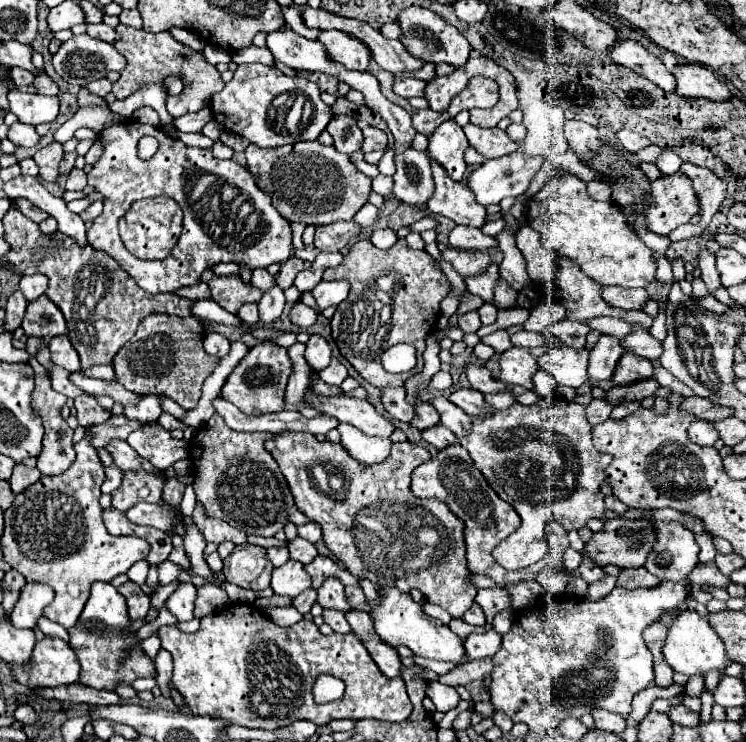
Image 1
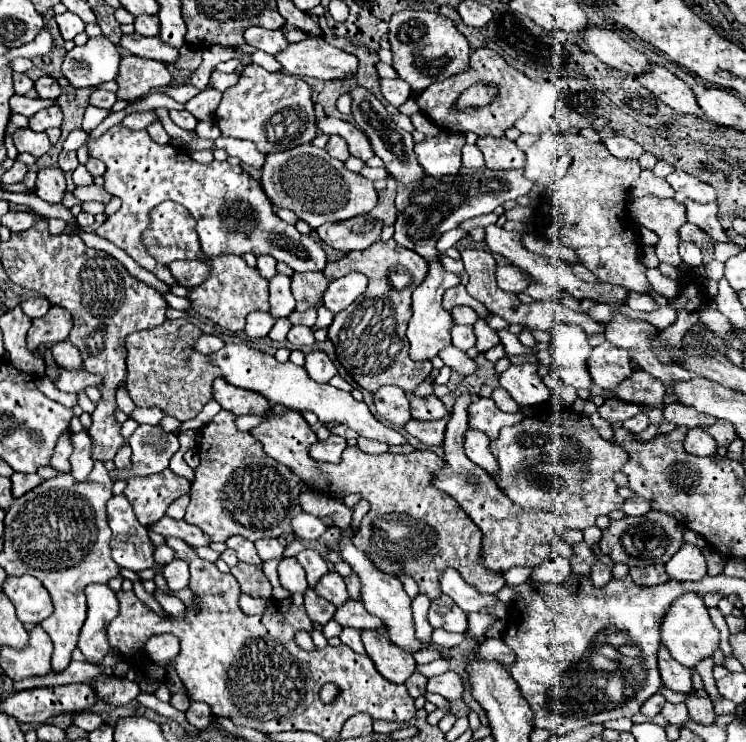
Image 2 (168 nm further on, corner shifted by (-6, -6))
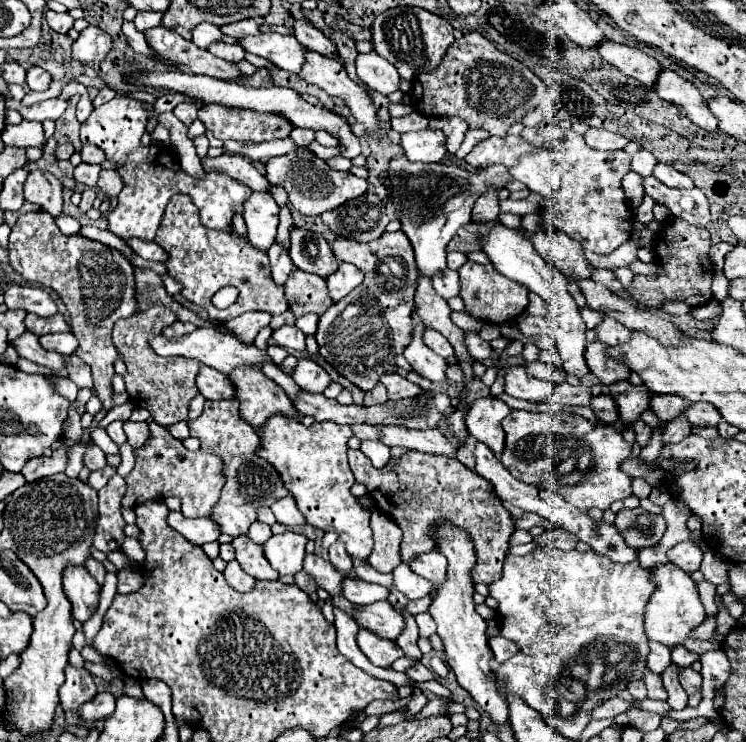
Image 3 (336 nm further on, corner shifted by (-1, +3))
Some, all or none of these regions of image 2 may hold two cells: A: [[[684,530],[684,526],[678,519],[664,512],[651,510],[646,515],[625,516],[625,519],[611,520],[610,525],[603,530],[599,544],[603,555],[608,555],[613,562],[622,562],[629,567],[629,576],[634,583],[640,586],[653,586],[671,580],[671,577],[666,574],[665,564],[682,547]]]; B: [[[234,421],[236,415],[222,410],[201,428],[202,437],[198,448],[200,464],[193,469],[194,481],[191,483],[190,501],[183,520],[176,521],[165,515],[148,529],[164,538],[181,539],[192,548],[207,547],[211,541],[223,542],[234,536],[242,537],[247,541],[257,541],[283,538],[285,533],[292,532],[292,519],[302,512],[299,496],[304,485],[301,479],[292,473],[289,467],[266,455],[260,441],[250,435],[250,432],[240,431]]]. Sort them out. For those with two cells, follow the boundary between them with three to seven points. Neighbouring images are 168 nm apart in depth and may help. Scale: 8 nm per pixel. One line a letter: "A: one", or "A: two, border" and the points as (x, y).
A: two, border (665, 563), (654, 562), (644, 566), (629, 567)
B: two, border (182, 520), (199, 527), (211, 540)

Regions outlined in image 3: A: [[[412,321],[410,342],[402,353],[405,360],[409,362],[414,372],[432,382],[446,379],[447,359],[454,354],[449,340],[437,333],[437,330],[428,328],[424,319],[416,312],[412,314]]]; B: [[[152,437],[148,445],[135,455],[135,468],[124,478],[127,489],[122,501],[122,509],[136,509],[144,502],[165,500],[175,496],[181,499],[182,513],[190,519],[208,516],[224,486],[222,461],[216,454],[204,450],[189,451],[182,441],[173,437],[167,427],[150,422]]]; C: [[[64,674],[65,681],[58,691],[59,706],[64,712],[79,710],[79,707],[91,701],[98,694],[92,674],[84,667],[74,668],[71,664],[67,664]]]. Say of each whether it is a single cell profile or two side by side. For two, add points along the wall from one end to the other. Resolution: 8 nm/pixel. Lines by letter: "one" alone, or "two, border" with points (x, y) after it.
A: two, border (428, 329), (423, 333), (424, 343), (446, 360)
B: one
C: one

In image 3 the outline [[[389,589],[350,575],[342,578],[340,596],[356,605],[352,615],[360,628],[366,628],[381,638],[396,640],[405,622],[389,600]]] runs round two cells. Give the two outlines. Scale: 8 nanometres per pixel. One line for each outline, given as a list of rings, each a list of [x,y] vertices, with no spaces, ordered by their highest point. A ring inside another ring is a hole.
[[[350,575],[342,578],[340,596],[354,605],[367,605],[388,598],[389,589]]]
[[[386,599],[373,604],[356,605],[352,617],[360,628],[391,640],[396,640],[405,627],[399,610]]]

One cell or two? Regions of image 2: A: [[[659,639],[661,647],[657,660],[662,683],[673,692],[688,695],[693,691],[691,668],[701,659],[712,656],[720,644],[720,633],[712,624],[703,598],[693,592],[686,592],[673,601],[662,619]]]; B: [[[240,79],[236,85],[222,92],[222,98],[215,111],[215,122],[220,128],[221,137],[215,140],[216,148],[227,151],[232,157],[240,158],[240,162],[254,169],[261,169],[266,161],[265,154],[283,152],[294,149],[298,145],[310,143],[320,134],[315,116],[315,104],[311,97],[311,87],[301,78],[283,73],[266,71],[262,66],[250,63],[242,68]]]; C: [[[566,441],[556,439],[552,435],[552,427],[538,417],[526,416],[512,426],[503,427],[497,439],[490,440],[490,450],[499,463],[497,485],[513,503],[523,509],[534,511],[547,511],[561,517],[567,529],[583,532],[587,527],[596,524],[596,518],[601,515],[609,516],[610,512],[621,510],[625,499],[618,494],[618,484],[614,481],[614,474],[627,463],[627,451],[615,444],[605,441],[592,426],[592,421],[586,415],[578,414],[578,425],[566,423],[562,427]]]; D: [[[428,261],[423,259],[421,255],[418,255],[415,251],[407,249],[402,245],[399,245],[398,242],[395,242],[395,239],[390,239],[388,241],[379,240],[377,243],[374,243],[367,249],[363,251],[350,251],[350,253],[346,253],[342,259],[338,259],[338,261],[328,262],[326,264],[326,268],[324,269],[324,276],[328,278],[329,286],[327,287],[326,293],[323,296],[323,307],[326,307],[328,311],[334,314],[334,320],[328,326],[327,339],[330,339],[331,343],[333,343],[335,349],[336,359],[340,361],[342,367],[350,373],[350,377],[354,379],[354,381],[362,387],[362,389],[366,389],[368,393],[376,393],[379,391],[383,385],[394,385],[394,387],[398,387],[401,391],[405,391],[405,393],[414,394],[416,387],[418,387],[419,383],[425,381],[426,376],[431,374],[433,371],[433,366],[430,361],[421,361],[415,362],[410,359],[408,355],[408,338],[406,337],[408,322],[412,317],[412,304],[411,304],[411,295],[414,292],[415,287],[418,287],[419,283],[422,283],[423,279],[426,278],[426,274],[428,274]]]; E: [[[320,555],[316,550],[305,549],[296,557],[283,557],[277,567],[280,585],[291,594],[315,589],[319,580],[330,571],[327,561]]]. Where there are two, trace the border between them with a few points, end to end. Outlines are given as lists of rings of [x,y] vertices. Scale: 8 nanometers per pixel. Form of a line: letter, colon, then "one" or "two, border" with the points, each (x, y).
A: two, border (661, 646), (663, 645), (676, 660), (690, 668)
B: two, border (221, 136), (249, 140), (265, 153)
C: one
D: two, border (330, 281), (350, 271), (359, 271), (367, 279), (365, 289), (356, 301), (334, 314)
E: two, border (296, 557), (295, 559), (303, 568), (309, 587)

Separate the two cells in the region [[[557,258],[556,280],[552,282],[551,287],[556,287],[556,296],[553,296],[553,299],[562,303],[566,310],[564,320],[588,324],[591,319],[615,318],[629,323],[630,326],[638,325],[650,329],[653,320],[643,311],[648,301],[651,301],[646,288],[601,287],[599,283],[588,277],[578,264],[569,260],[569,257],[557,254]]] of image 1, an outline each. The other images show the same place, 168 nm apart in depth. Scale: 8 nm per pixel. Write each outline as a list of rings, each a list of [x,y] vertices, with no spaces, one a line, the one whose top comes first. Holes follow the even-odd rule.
[[[557,254],[557,258],[556,280],[552,282],[551,287],[556,287],[556,296],[553,296],[553,299],[557,300],[560,304],[562,303],[566,310],[564,320],[588,324],[591,319],[615,318],[629,323],[630,326],[638,325],[643,326],[644,329],[650,329],[653,320],[647,313],[644,313],[643,310],[627,310],[609,305],[601,297],[601,285],[593,281],[591,277],[588,277],[578,264],[572,262],[569,260],[569,257],[564,255]]]
[[[603,286],[601,297],[609,305],[627,310],[644,310],[651,301],[646,288],[620,288],[617,286]]]

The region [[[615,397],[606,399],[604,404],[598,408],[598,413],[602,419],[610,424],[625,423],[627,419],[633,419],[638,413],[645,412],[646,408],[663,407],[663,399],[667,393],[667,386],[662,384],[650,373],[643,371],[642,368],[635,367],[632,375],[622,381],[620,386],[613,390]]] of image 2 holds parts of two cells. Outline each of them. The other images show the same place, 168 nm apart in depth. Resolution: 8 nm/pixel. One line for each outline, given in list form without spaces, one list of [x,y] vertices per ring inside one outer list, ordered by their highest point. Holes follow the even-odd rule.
[[[635,367],[632,375],[613,390],[615,397],[622,402],[634,403],[645,408],[663,407],[667,386],[650,373]]]
[[[617,397],[606,399],[604,404],[598,408],[598,413],[602,419],[610,424],[625,423],[627,419],[633,419],[638,413],[645,412],[646,408],[634,403],[622,402]]]

